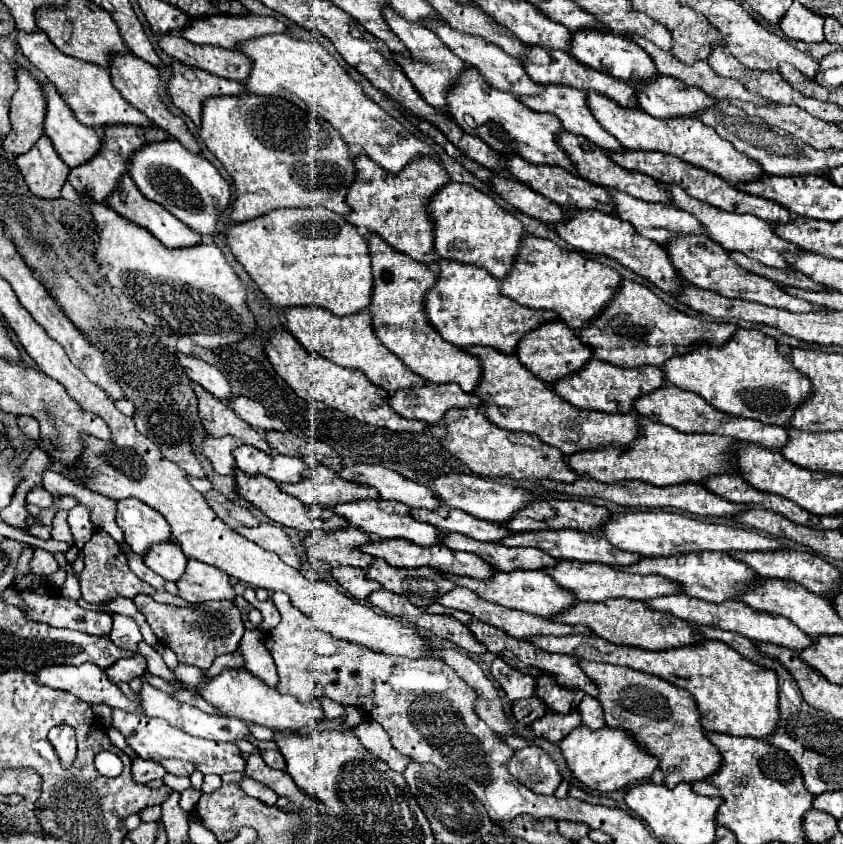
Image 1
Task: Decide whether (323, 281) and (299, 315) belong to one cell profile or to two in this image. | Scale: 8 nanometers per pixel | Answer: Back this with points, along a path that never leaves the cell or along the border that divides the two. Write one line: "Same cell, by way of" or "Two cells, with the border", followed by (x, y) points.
Two cells, with the border (282, 308), (319, 306), (321, 309), (328, 310), (328, 312), (340, 318), (350, 317), (359, 311), (363, 312), (369, 309)

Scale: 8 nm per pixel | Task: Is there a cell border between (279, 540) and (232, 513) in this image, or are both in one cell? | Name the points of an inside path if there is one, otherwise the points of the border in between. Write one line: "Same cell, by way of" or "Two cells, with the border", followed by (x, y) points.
Two cells, with the border (236, 530), (241, 527), (253, 528), (256, 526), (261, 526), (263, 524)

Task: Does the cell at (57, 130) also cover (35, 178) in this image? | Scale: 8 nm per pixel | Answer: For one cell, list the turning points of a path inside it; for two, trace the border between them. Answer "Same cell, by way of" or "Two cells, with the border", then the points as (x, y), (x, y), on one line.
Two cells, with the border (45, 133), (52, 141), (58, 156), (71, 169)

